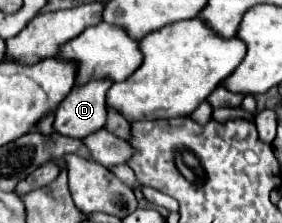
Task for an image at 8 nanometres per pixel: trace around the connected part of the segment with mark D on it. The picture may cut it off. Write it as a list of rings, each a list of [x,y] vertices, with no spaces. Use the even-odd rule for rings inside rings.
[[[101,78],[99,82],[87,82],[87,86],[73,88],[55,110],[53,128],[59,134],[79,140],[103,128],[107,120],[105,98],[111,84],[111,78]]]

